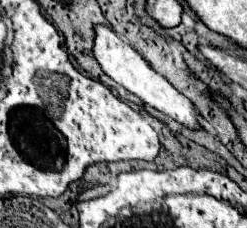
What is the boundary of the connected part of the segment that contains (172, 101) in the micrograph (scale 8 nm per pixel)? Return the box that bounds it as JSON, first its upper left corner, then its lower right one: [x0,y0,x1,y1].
[95,27,201,129]

